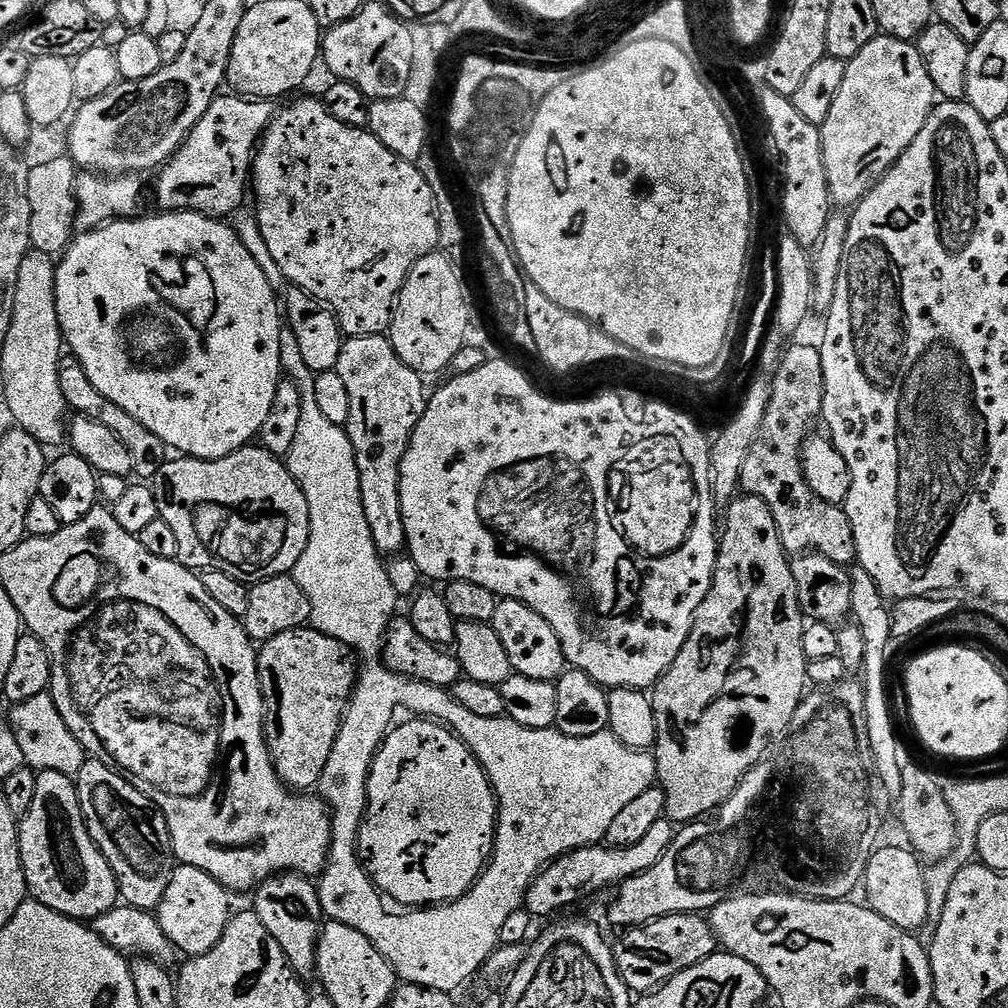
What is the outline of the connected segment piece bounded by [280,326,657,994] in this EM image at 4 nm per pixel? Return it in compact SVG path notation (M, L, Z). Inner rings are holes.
M287 326L280 329L280 367L295 380L302 394L302 418L298 421L298 435L294 437L294 446L290 446L286 463L294 482L298 482L302 494L306 494L306 502L310 506L310 538L306 542L306 550L302 550L302 558L298 558L290 575L298 582L298 586L302 586L306 598L310 598L311 627L330 638L338 638L338 642L347 644L363 661L356 677L356 689L352 691L352 700L348 703L334 750L330 754L330 762L326 762L326 770L322 770L318 785L319 795L332 814L332 849L328 855L328 864L318 880L320 908L328 920L337 920L358 930L358 934L366 934L366 938L374 942L374 950L388 959L403 983L452 994L455 988L462 987L487 964L488 957L500 944L499 934L506 918L524 908L524 899L536 881L536 876L552 861L575 848L599 845L607 837L614 817L629 802L634 802L638 794L646 794L646 790L657 783L656 757L651 751L639 752L626 746L610 730L590 734L590 738L570 738L556 731L555 727L534 730L530 726L518 726L518 722L507 718L478 718L457 702L451 691L400 676L380 661L388 626L397 615L398 597L394 586L390 586L385 557L374 546L374 538L370 538L370 525L362 510L362 490L358 482L354 446L347 431L341 425L329 422L322 410L318 410L318 401L314 398L317 373L306 366L298 338L294 338L294 330ZM399 710L435 714L452 723L457 728L457 738L476 755L496 792L496 841L492 847L492 858L480 864L471 884L462 893L448 899L413 903L393 896L373 875L368 858L358 851L360 824L364 821L364 811L368 805L368 776L376 757L375 746L380 736L383 736L384 729L396 719Z

